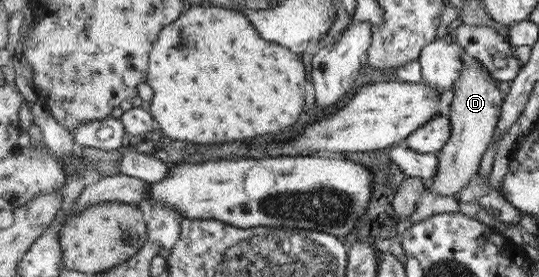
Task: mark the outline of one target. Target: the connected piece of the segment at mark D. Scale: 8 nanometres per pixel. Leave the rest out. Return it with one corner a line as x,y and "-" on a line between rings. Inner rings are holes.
463,56
463,67
459,77
453,83
453,102
449,121
452,127
452,136
445,147
437,153
439,167
432,178
430,190
441,196
451,196
464,190
474,176
479,172
479,163
488,146
491,145
496,134
497,123
501,120
501,106
505,97
499,91
499,81
491,77
487,67
476,58
-
462,78
462,80
458,80

